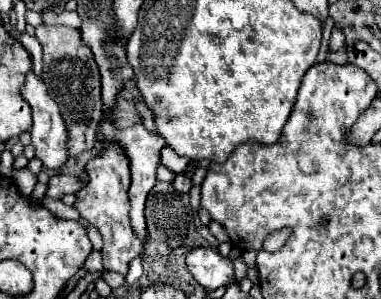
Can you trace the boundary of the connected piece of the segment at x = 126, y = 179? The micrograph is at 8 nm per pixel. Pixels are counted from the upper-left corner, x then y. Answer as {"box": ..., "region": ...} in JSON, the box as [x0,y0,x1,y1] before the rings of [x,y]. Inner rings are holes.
{"box":[75,143,143,275],"region":[[[117,143],[105,145],[103,151],[91,159],[85,167],[89,173],[89,183],[81,191],[77,191],[77,203],[75,209],[83,215],[83,219],[89,221],[89,225],[97,227],[103,235],[103,265],[109,271],[117,271],[121,275],[127,275],[129,263],[143,253],[143,243],[135,237],[129,223],[129,197],[127,189],[131,183],[131,171],[129,171],[129,159]]]}

